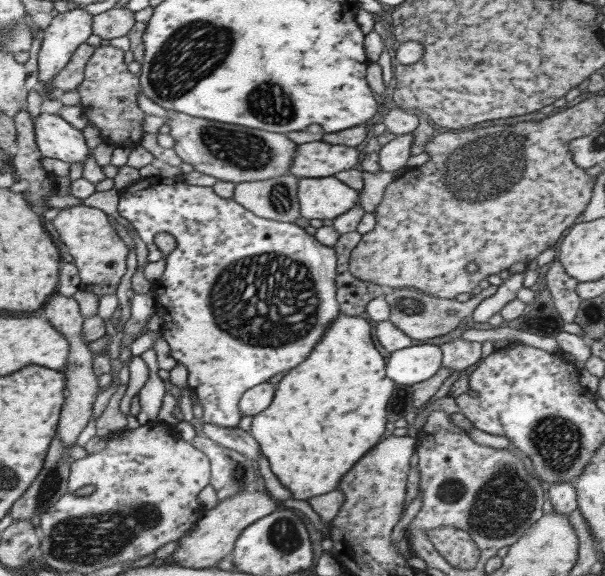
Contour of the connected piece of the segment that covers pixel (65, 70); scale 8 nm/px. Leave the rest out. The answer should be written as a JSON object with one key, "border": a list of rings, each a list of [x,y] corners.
{"border":[[[86,42],[81,43],[70,56],[70,61],[53,77],[52,90],[56,90],[57,94],[77,90],[77,85],[83,78],[85,63],[94,50]]]}

